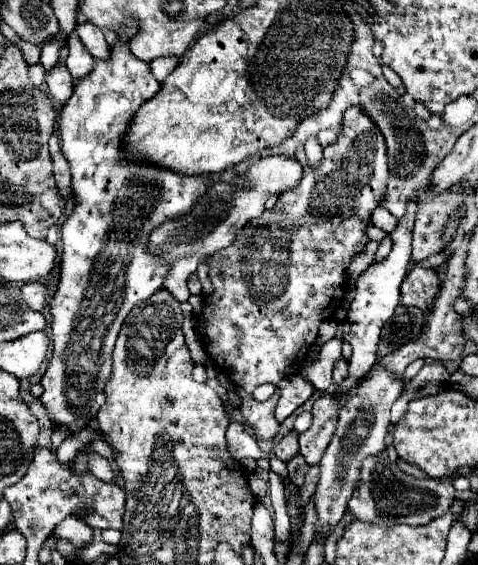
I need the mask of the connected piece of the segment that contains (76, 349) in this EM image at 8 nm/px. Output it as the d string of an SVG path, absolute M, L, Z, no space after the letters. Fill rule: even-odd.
M127 21L123 25L123 29L119 31L119 43L111 47L111 59L95 61L93 71L77 83L71 99L61 109L57 121L61 151L71 169L71 189L75 195L75 205L71 215L67 215L61 225L63 253L59 285L55 295L49 299L53 357L41 379L41 403L47 409L55 427L65 425L69 429L69 437L89 425L89 421L95 419L95 413L105 403L103 387L113 369L111 353L125 317L135 307L135 303L147 301L147 297L151 297L163 287L167 269L171 267L171 261L149 249L149 235L165 221L191 213L191 209L199 203L199 197L203 197L213 185L211 175L175 173L149 161L139 161L125 151L125 135L131 127L135 113L161 89L161 83L153 77L149 63L139 61L129 53L127 37L131 37L135 29L135 21Z

